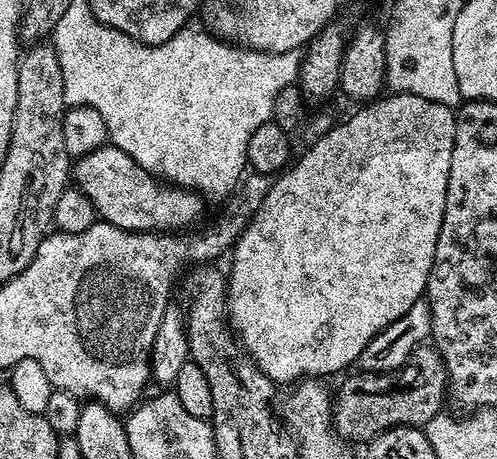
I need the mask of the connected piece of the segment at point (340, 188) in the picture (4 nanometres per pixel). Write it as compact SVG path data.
M391 93L388 94L388 96L388 99L379 97L374 101L368 102L366 105L360 106L363 108L361 108L360 111L353 112L344 123L341 123L341 121L336 122L331 130L318 136L313 142L315 144L313 144L300 159L298 156L298 158L272 182L276 183L268 189L267 196L260 201L259 208L255 211L255 216L253 216L248 223L245 223L241 237L233 244L233 250L229 255L229 258L231 258L231 272L228 270L225 275L227 281L227 317L231 324L231 329L235 332L243 350L255 360L255 364L277 385L283 385L283 383L291 385L296 381L302 381L308 377L327 377L323 375L335 375L338 371L343 370L343 372L346 372L348 370L346 367L349 366L350 363L354 364L356 360L358 360L359 354L365 349L365 345L369 345L369 341L373 341L373 337L377 337L377 333L381 333L381 329L393 325L393 321L397 321L397 317L409 313L409 309L413 304L419 299L424 298L427 290L427 282L429 281L429 273L433 269L433 257L437 249L437 237L441 233L441 221L445 213L445 193L449 185L449 165L453 161L453 145L455 144L456 112L452 110L448 104L429 101L425 97L401 95L398 93Z

